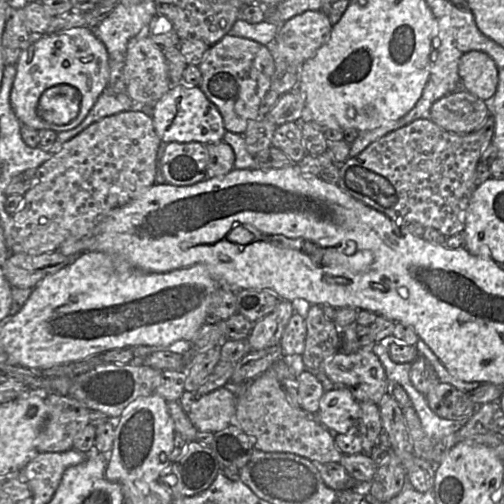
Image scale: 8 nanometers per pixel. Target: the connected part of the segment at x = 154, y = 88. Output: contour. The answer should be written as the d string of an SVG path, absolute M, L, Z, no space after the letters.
M146 34L127 43L124 81L125 93L138 106L154 106L172 87L163 50Z

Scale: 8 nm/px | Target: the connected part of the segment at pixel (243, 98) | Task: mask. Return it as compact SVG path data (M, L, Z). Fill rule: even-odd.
M227 34L219 42L217 42L216 44L209 47L209 49L207 50L207 52L205 53L205 55L202 59L202 62L199 64L198 67L201 72L201 82L200 82L199 87L203 91L203 93L206 95L206 97L219 109L219 111L223 117L224 127L225 127L226 131L243 135L245 133L249 123L260 117L259 116L260 104L261 104L264 96L266 95L266 93L270 90L272 77L276 70L275 62L270 53L270 49L256 41L251 40L251 39L231 36L231 35Z

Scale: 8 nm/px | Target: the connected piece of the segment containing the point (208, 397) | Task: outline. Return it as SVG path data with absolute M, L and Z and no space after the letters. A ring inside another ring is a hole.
M222 386L199 396L187 416L198 431L215 433L234 422L235 409L235 393Z

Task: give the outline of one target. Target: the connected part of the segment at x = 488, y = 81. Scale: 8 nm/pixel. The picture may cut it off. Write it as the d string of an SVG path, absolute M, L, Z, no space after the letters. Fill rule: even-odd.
M469 51L459 60L462 88L489 103L498 86L498 69L493 59L481 51Z

